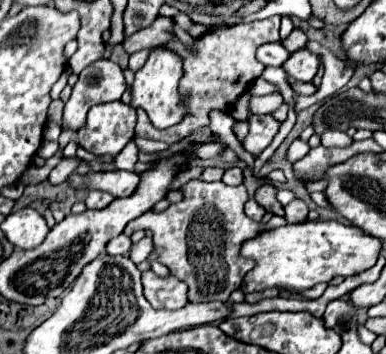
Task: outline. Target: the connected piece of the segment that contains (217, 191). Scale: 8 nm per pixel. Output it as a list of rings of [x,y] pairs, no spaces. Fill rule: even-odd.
[[[195,178],[183,186],[183,200],[177,204],[171,204],[163,212],[145,212],[143,216],[135,218],[127,224],[123,233],[131,236],[135,230],[151,230],[155,240],[155,252],[157,260],[165,264],[175,278],[185,282],[189,286],[189,302],[229,302],[229,294],[237,290],[241,284],[241,274],[253,266],[253,262],[245,262],[239,256],[239,248],[243,240],[253,238],[261,232],[261,224],[249,220],[243,212],[245,202],[249,200],[247,188],[241,186],[227,186],[225,182],[205,182],[201,178]]]

